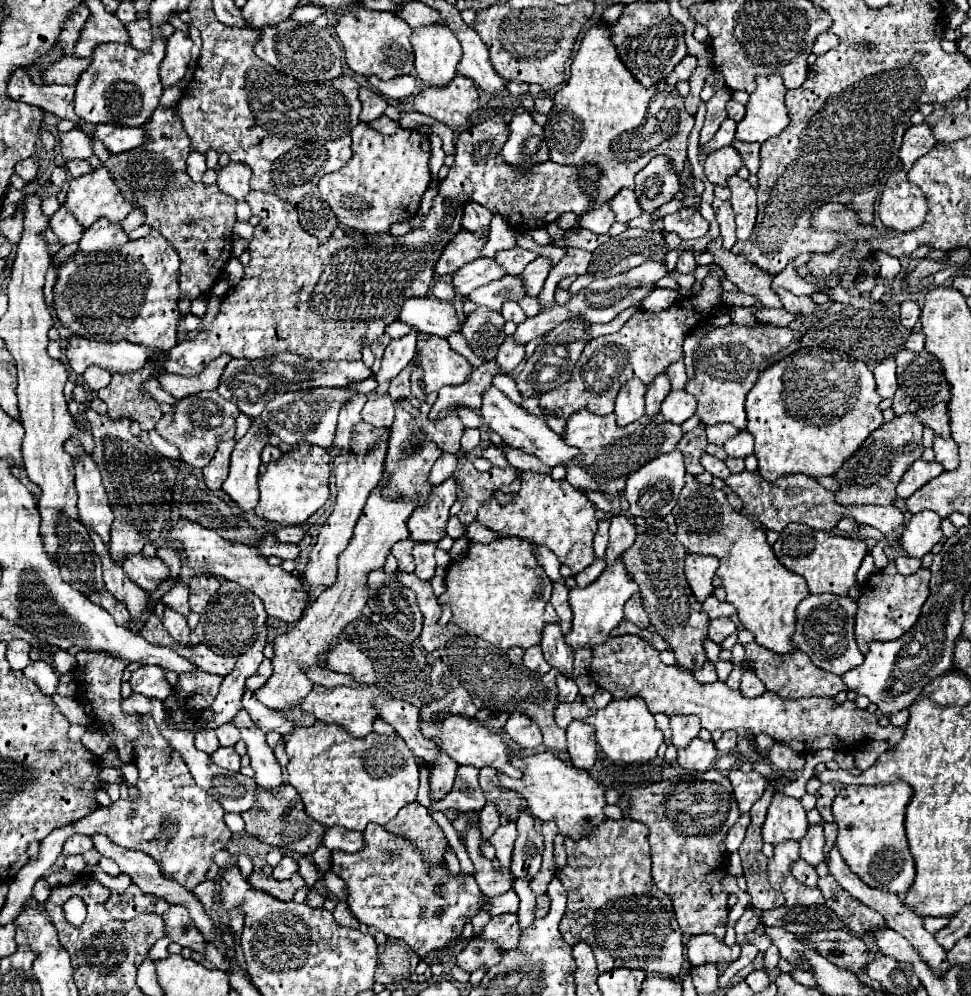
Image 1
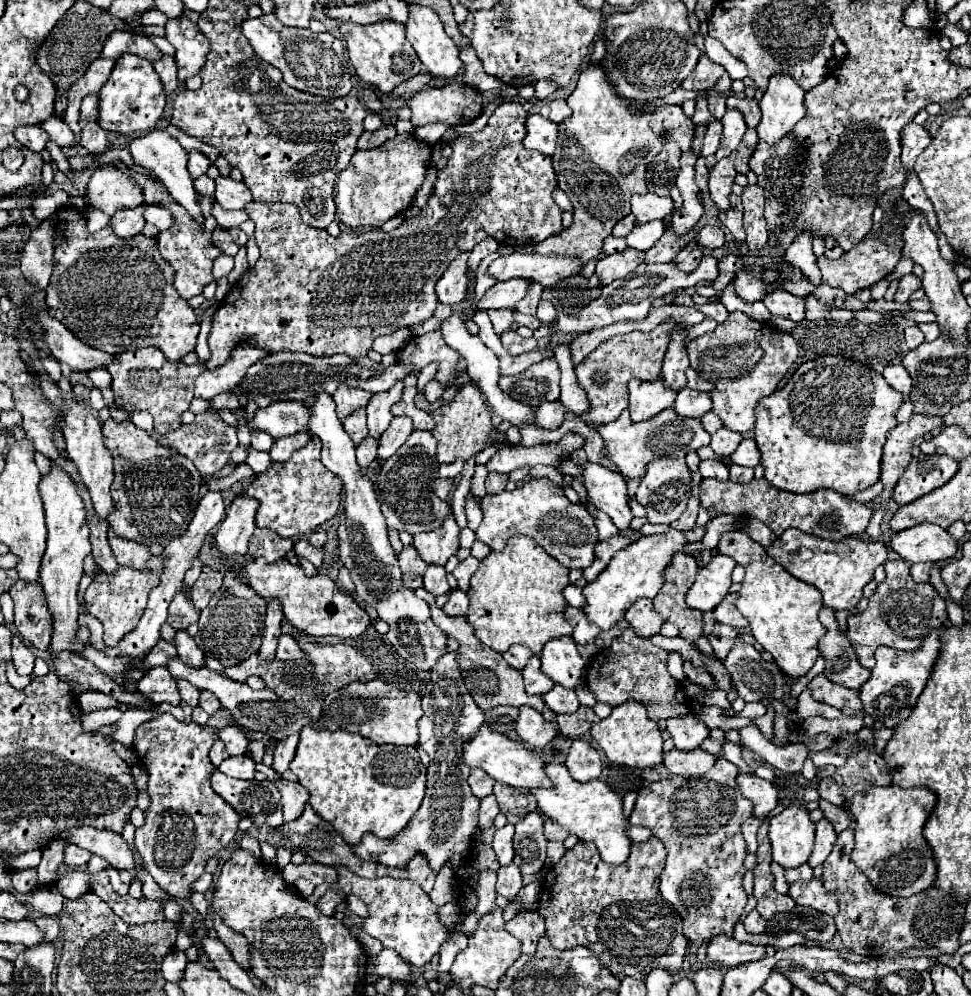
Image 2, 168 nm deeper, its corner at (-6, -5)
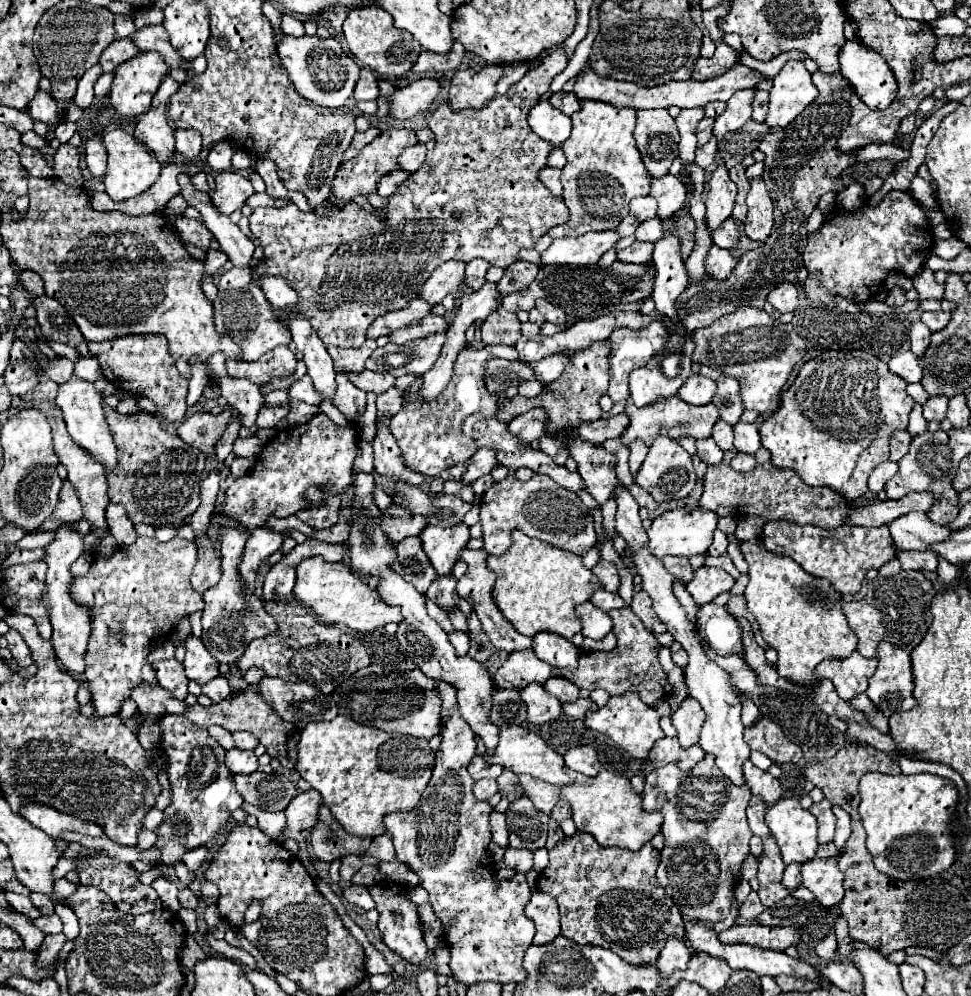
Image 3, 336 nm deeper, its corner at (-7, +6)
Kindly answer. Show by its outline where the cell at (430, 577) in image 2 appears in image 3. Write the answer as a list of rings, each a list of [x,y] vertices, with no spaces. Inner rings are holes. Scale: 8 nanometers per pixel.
[[[438,575],[434,579],[434,583],[430,585],[430,589],[426,591],[426,597],[430,601],[434,601],[436,605],[440,605],[442,609],[452,609],[456,607],[456,601],[458,601],[458,593],[456,593],[456,577],[450,575],[450,577],[442,577]]]

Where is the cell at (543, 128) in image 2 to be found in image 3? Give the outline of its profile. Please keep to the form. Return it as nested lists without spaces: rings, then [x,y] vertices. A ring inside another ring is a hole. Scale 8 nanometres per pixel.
[[[540,101],[532,107],[528,113],[528,125],[540,139],[550,141],[556,147],[560,147],[570,137],[572,129],[570,117],[552,107],[548,101]]]

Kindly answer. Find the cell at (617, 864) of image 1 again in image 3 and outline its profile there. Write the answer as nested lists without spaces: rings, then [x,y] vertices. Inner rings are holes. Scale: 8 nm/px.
[[[576,831],[572,837],[564,837],[552,851],[550,863],[538,877],[538,891],[548,893],[558,901],[560,917],[562,917],[562,935],[586,945],[600,945],[604,949],[614,951],[630,965],[650,965],[658,959],[666,937],[684,937],[684,919],[674,901],[664,893],[660,883],[656,881],[656,869],[660,865],[660,851],[652,847],[652,843],[642,845],[638,851],[612,849],[602,847],[598,841],[582,831]]]

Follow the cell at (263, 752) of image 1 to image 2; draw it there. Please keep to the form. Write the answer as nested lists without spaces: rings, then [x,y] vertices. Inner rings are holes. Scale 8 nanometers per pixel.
[[[279,780],[275,782],[275,786],[281,792],[281,804],[283,804],[283,816],[285,822],[293,822],[301,816],[301,812],[307,806],[309,800],[309,792],[299,784],[299,782],[289,782],[289,780]]]

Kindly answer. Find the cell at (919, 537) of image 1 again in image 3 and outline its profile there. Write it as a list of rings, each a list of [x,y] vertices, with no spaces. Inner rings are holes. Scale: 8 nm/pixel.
[[[908,513],[890,523],[890,535],[900,551],[926,551],[934,543],[946,541],[950,533],[948,527],[930,521],[924,513]]]

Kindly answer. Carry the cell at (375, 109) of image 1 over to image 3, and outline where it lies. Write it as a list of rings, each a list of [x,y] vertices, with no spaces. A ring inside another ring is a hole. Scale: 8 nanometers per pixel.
[[[362,67],[360,79],[358,79],[356,89],[354,89],[354,97],[356,97],[358,101],[372,101],[372,99],[376,99],[378,95],[380,95],[380,89],[378,89],[378,79],[376,79],[376,75],[374,75],[370,69]]]

